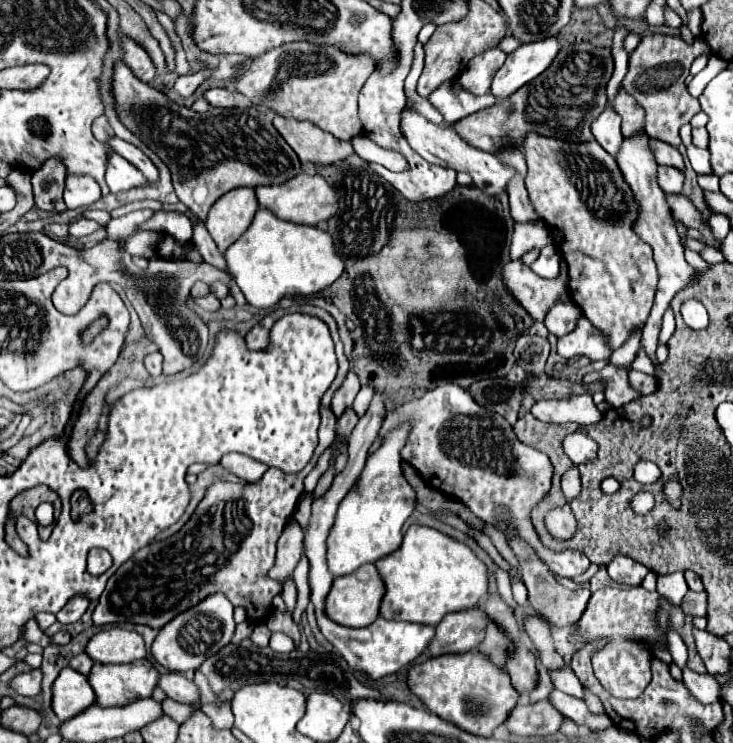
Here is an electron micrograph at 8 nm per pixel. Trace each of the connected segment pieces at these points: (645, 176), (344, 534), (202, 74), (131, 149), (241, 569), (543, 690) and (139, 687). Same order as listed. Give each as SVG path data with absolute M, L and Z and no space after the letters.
M638 134L634 138L626 138L618 156L616 156L618 168L622 170L622 176L626 178L626 184L630 186L630 192L634 194L634 202L638 202L638 222L634 222L634 232L652 246L654 250L654 262L660 274L660 282L658 282L658 290L656 290L656 300L650 312L650 318L642 330L642 338L640 344L646 352L646 356L652 360L654 368L658 368L658 360L656 360L656 348L658 348L658 334L660 334L660 326L662 326L662 316L670 304L670 300L674 298L674 294L678 290L682 290L690 280L694 280L694 268L684 260L684 248L680 244L680 238L676 234L676 222L674 218L670 218L670 206L666 206L666 198L662 194L662 190L656 184L656 162L654 156L648 150L648 136L646 134Z
M402 424L388 434L382 446L368 456L358 482L340 502L336 522L328 536L328 568L334 576L350 574L362 564L376 562L400 548L402 526L416 508L416 492L400 468L400 448L404 446L408 432L410 426Z
M198 70L196 74L190 74L190 76L180 76L174 84L174 92L182 98L190 98L196 92L196 88L206 80L206 76L208 76L208 70Z
M114 138L114 144L112 144L112 148L114 148L114 152L116 154L120 154L120 156L124 156L126 160L130 160L150 182L154 182L154 180L158 180L158 168L154 166L154 162L138 148L138 146L134 146L134 144L130 144L130 142L126 142L126 140L120 140L120 138Z
M322 416L318 430L320 442L314 456L308 466L296 474L268 468L262 480L252 484L216 480L208 486L204 500L180 532L138 550L110 576L94 608L94 624L132 622L162 628L182 614L182 610L190 610L190 606L196 606L202 598L216 592L222 592L234 608L242 606L250 624L262 624L272 612L272 598L282 594L282 582L266 576L274 566L276 542L304 494L304 478L314 470L320 454L332 444L334 430L336 416Z
M538 664L538 680L536 680L536 688L528 694L528 698L530 698L532 702L544 700L544 698L548 698L548 696L552 694L552 690L554 690L554 684L552 684L552 678L550 678L548 670L546 670L542 664Z
M146 658L132 664L94 664L88 676L100 706L126 706L152 696L158 678L160 672Z

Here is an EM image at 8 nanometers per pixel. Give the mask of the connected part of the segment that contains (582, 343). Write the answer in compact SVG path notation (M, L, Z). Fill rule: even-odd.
M580 316L576 322L576 328L570 334L558 338L557 353L566 359L581 355L591 361L597 361L608 360L612 351L608 340L590 324L590 320Z

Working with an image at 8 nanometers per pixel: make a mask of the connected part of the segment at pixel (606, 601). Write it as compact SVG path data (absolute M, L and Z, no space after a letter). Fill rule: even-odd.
M642 586L630 590L602 588L590 596L582 618L576 622L576 632L570 636L572 644L606 638L606 646L592 654L592 666L600 684L616 698L638 698L650 684L650 662L654 650L668 642L666 632L660 630L656 620L658 608L660 594L648 592Z

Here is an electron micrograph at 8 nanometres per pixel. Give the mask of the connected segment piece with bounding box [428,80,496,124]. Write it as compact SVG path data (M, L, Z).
M458 80L444 82L438 90L434 90L430 94L428 100L442 112L446 124L456 124L462 118L496 104L496 98L492 94L474 96L474 94L462 90Z

